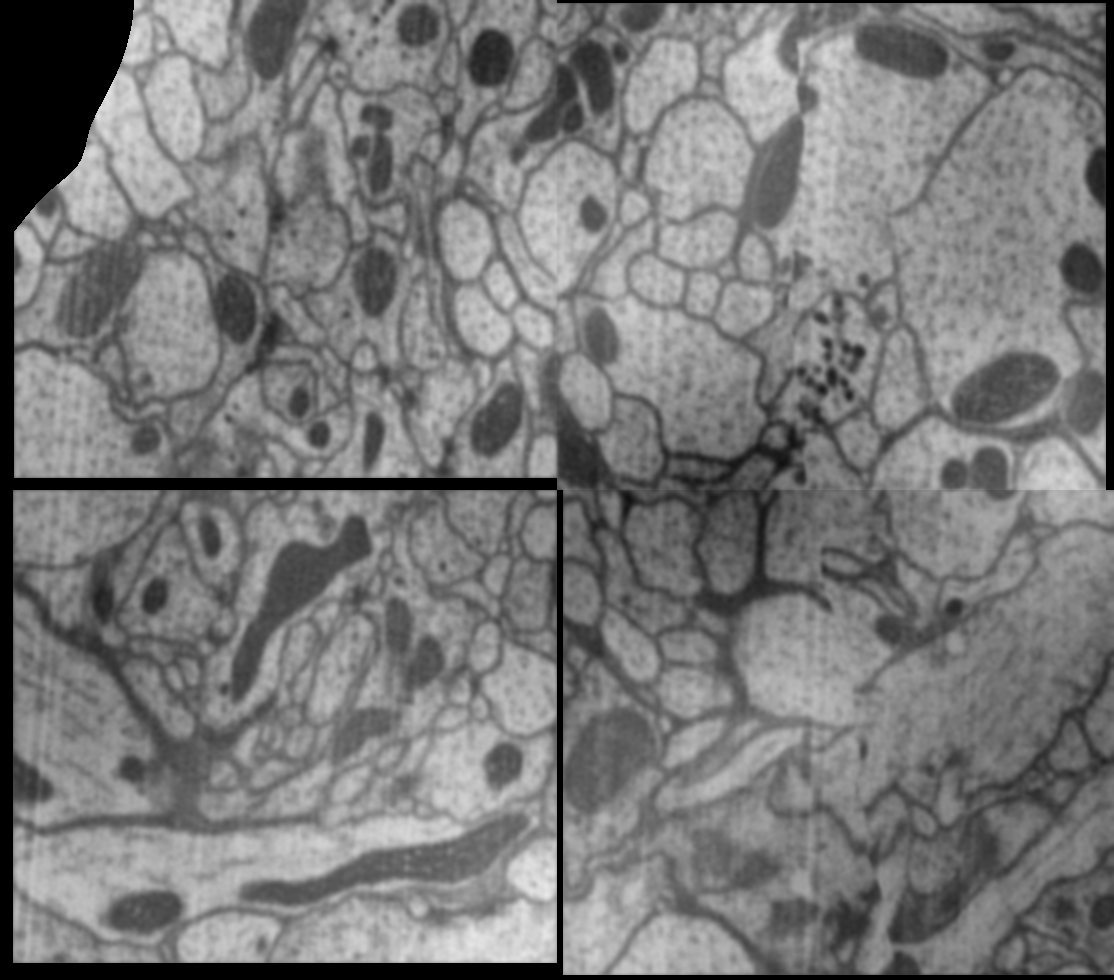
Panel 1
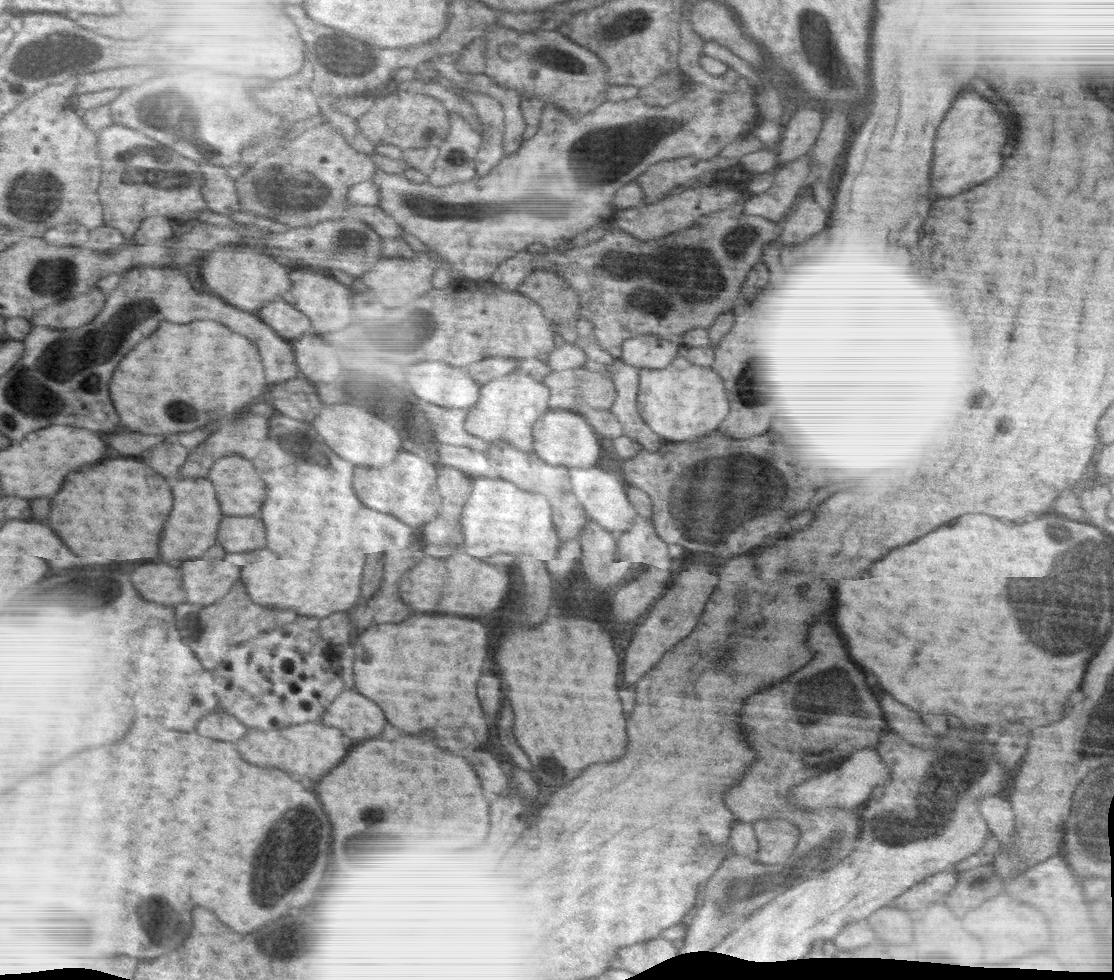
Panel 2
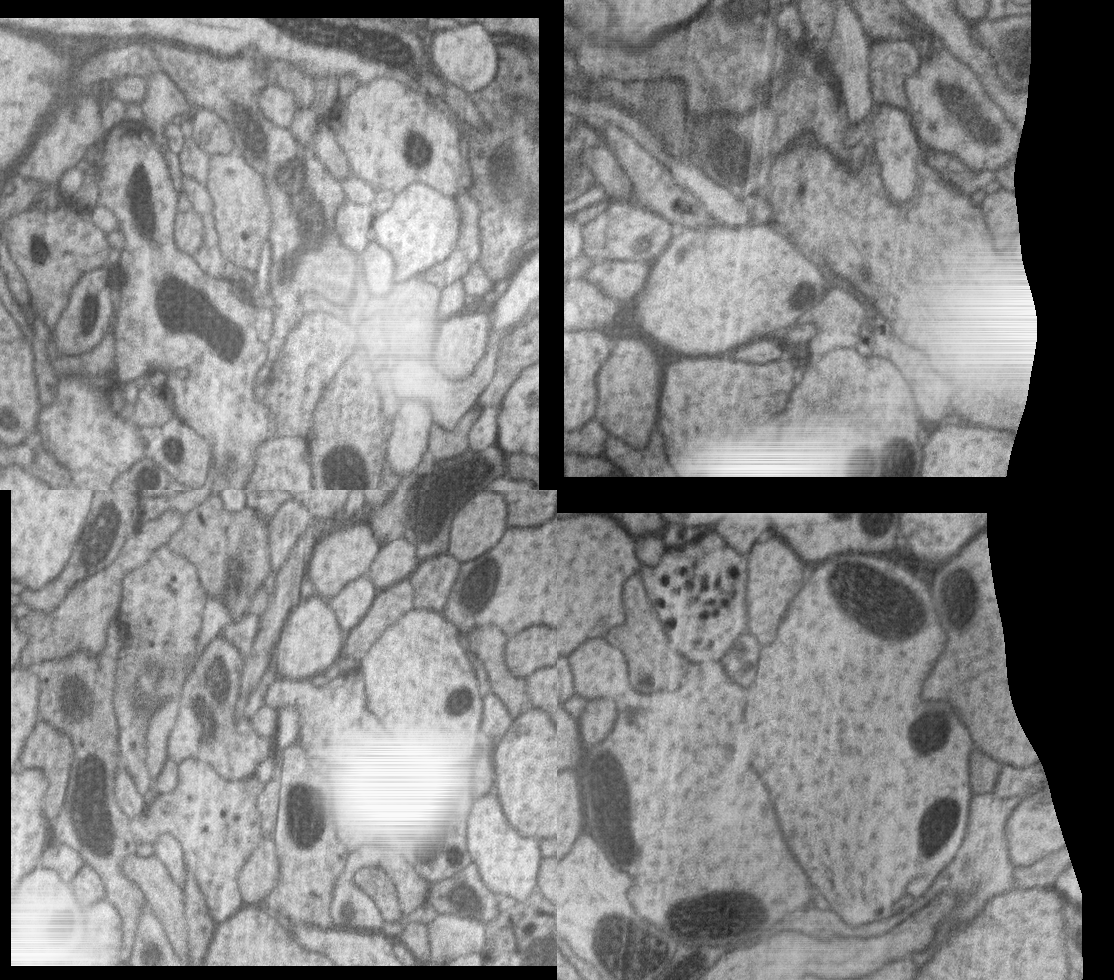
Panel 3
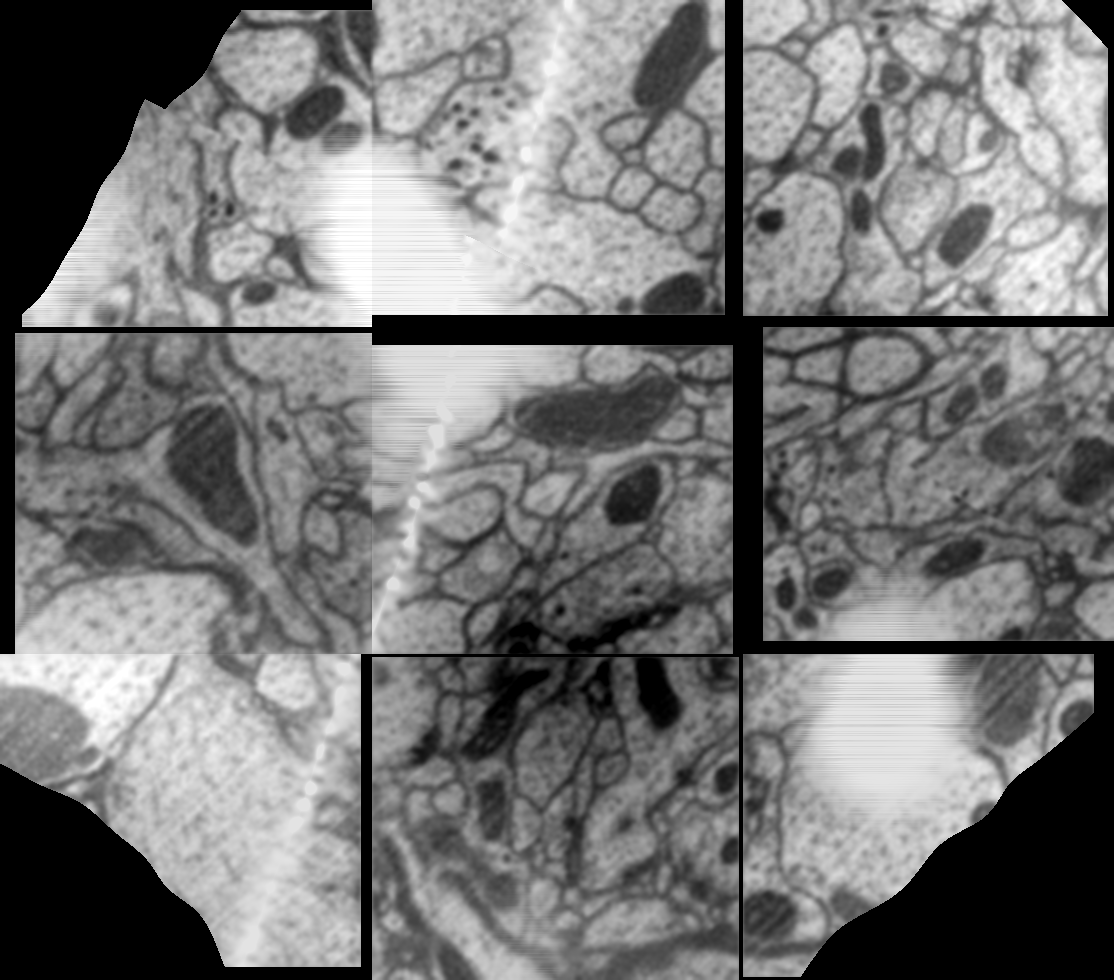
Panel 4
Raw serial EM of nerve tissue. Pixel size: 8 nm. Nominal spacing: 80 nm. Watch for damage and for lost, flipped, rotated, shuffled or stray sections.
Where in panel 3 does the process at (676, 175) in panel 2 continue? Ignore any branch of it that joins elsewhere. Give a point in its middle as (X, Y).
(189, 238)

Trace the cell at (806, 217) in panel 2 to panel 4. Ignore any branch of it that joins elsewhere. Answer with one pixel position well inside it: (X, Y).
(450, 801)

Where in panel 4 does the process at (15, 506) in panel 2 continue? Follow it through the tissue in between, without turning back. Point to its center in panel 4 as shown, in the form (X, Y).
(821, 5)

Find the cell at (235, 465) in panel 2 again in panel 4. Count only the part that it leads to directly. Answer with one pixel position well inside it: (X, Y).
(667, 208)

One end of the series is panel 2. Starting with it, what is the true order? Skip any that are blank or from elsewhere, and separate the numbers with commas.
2, 1, 3, 4

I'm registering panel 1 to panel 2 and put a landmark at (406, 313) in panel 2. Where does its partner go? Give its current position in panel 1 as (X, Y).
(481, 413)

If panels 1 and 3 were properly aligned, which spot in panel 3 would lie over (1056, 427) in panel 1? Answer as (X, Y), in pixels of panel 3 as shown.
(934, 568)

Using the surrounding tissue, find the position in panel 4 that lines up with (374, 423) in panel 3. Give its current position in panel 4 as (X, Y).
(582, 513)

